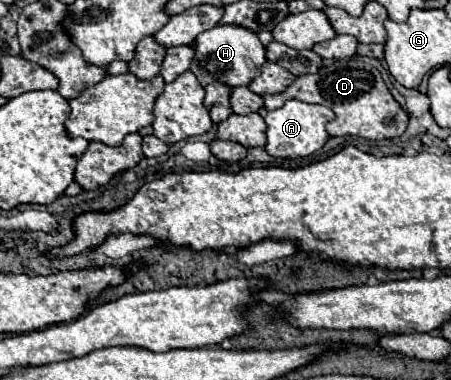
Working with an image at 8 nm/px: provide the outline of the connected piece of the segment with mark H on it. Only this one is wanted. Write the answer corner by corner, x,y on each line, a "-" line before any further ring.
216,25
196,37
190,71
196,75
202,87
214,81
224,83
226,87
240,87
248,85
256,75
260,75
260,67
264,65
264,61
266,61
266,49
258,41
256,33
240,25

